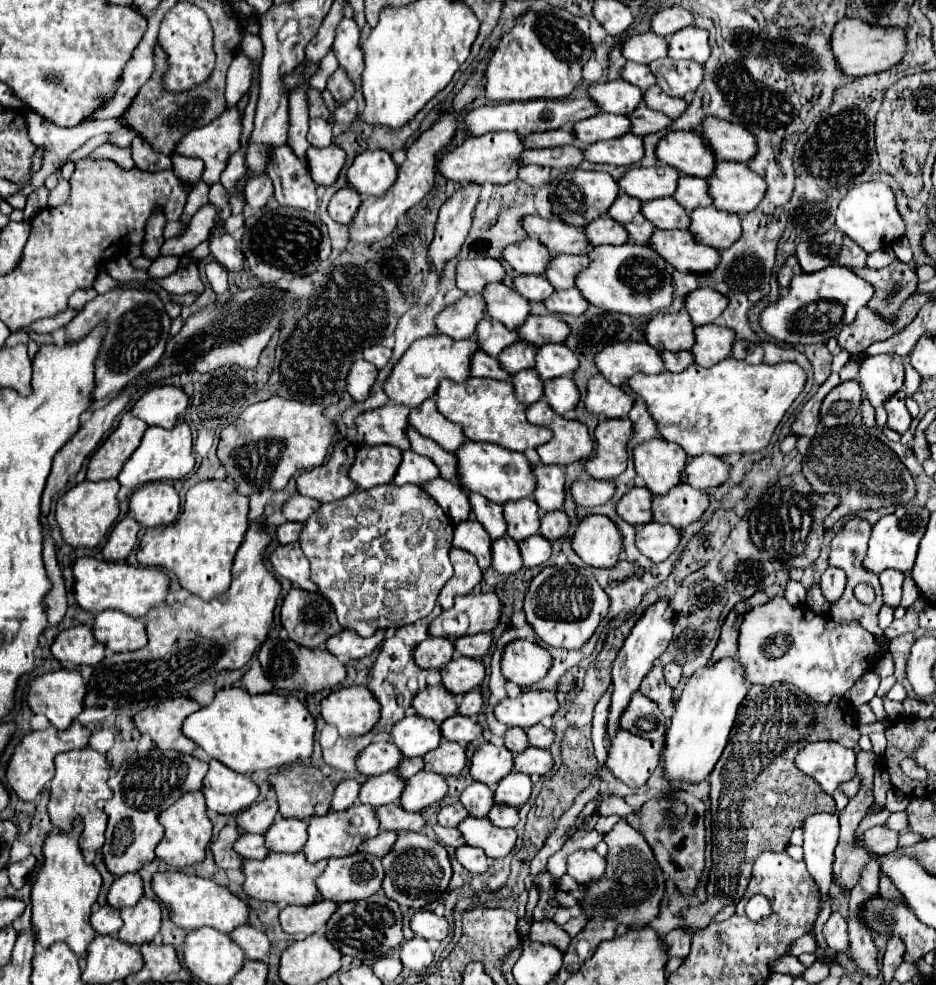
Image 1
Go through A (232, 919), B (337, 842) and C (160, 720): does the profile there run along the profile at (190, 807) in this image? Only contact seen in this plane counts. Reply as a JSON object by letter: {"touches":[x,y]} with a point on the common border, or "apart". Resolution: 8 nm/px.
{"A":{"touches":[176,868]},"B":"apart","C":"apart"}

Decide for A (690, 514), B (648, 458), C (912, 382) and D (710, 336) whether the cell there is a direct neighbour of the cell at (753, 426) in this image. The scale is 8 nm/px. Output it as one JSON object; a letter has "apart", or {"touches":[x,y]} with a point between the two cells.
{"A":"apart","B":{"touches":[675,443]},"C":"apart","D":{"touches":[711,365]}}

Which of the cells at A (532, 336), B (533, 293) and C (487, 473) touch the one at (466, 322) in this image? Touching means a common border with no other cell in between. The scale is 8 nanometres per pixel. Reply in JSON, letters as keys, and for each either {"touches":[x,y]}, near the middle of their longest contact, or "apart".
{"A":"apart","B":"apart","C":"apart"}

